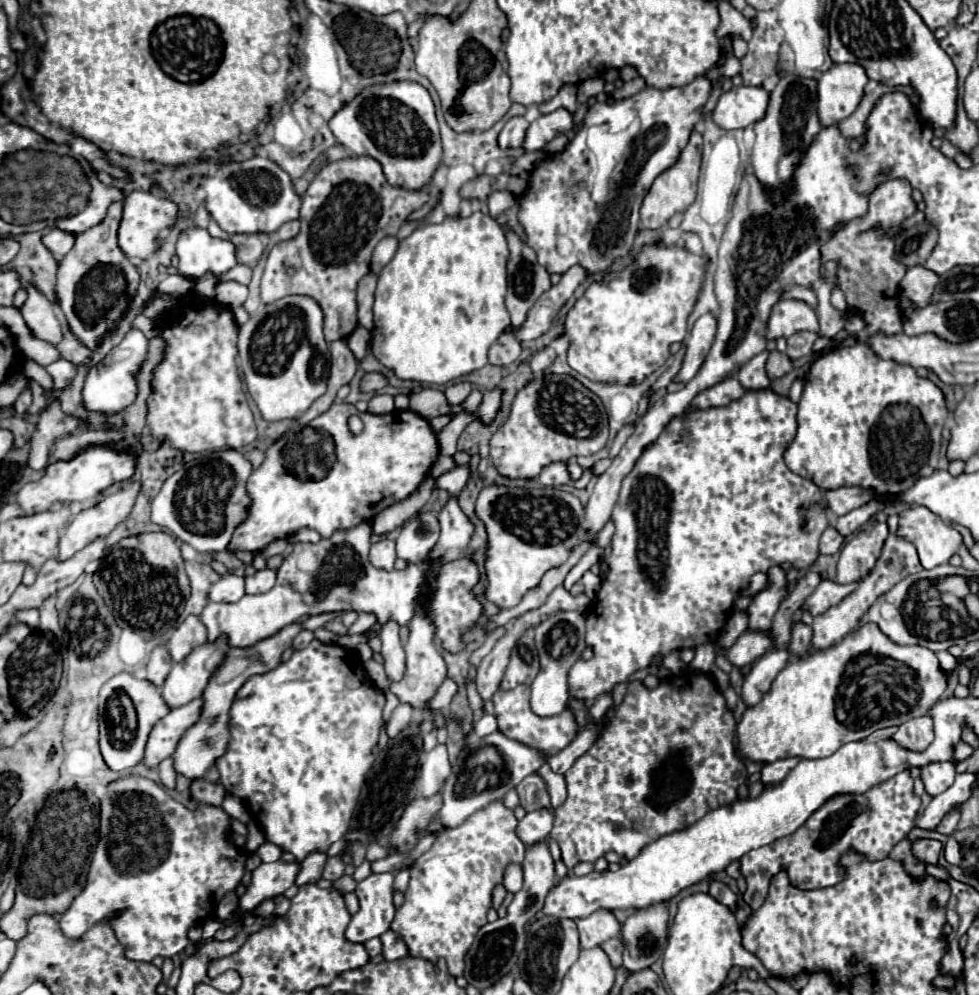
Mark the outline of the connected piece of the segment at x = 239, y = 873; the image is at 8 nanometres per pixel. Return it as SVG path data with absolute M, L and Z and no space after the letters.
M124 776L124 778L116 780L116 782L110 782L106 796L100 800L100 840L98 840L98 846L96 846L94 856L92 856L92 864L90 864L90 870L88 870L88 882L86 882L84 890L74 898L74 902L70 904L70 908L62 914L62 918L60 918L62 932L68 938L80 938L94 924L106 920L110 914L118 914L118 918L112 920L112 928L114 928L114 934L116 934L118 942L122 944L122 948L126 950L126 956L130 960L152 962L154 956L172 958L174 954L182 952L190 944L190 940L186 936L188 930L194 924L210 918L214 914L216 904L224 898L224 894L236 890L236 886L242 882L242 876L244 876L244 864L246 864L246 852L240 850L234 844L234 840L232 840L232 828L230 828L230 816L220 806L202 806L202 808L190 810L184 804L180 804L178 800L174 800L172 796L168 796L166 788L162 784L156 784L156 782L152 782L148 778L142 778L142 776Z

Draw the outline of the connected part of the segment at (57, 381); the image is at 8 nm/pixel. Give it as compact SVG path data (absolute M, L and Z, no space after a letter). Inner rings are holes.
M56 360L48 366L48 372L54 378L54 390L64 390L66 386L72 384L76 376L76 366L66 360Z

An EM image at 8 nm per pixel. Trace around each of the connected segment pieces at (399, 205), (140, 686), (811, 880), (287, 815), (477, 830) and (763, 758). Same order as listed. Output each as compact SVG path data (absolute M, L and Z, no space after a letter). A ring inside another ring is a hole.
M370 156L326 164L302 196L302 226L296 240L278 242L268 254L262 276L262 302L270 304L292 294L310 296L324 310L326 342L348 338L358 324L356 288L360 278L370 272L374 246L382 238L398 234L410 212L422 208L428 198L426 188L404 190L388 184L380 162Z
M128 672L112 676L100 690L100 752L108 768L122 772L144 758L144 746L154 724L170 712L160 688L148 680L138 680Z
M908 770L872 786L864 794L842 794L830 798L794 834L774 840L772 844L760 846L740 858L740 870L748 882L744 902L752 910L760 908L768 894L770 878L780 872L780 868L788 872L794 886L802 890L816 890L834 886L844 878L844 868L840 868L836 862L850 848L866 854L868 860L886 858L896 846L896 842L902 840L914 828L920 804L922 802L914 794L914 782Z
M312 640L306 648L302 650L294 650L294 654L290 656L288 662L280 662L272 672L260 674L260 676L250 676L240 692L236 692L236 700L232 702L230 708L230 742L228 742L228 752L224 756L220 756L220 760L216 760L218 772L220 772L220 782L224 784L224 788L232 794L238 796L246 802L250 814L262 824L266 840L280 846L284 852L292 852L296 856L296 862L302 862L310 852L320 850L326 852L328 846L336 840L340 840L348 826L350 826L350 818L354 812L354 806L358 802L360 796L360 788L364 784L364 778L374 762L374 754L372 748L378 742L378 734L380 734L380 726L382 726L382 708L384 708L384 692L378 690L364 674L362 668L362 660L358 658L358 654L350 648L342 648L338 644L324 644L320 640Z
M494 800L464 820L464 824L442 830L432 848L412 864L404 904L396 908L390 924L390 930L406 942L410 956L428 958L432 964L444 958L448 972L462 976L464 956L476 932L486 924L494 886L502 884L504 868L510 862L520 864L524 860L524 844L516 836L516 826L514 812L500 800Z
M864 624L860 628L854 628L848 636L844 636L842 642L826 648L826 650L818 650L814 654L808 654L804 656L804 660L796 658L792 662L788 662L788 666L784 666L780 670L780 674L776 676L776 680L772 682L772 688L770 692L764 694L762 702L758 706L752 706L744 712L740 724L738 724L738 746L740 746L740 752L754 760L754 762L776 762L780 758L790 758L790 756L802 756L802 758L824 758L824 756L830 756L834 754L842 744L846 742L852 742L852 740L862 740L866 738L870 732L878 730L878 728L886 728L886 726L900 726L912 718L918 718L918 716L924 716L938 700L940 696L944 694L946 690L946 684L948 684L948 674L944 674L938 666L938 658L932 650L928 648L920 648L920 646L900 646L900 644L892 644L892 640L888 640L888 636L876 626L876 624Z

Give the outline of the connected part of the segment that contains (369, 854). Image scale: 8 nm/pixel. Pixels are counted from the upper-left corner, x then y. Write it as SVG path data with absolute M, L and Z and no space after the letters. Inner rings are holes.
M368 844L368 850L366 850L366 860L368 862L374 862L374 860L378 860L378 858L384 858L384 856L388 856L388 848L386 846L382 846L382 844Z

